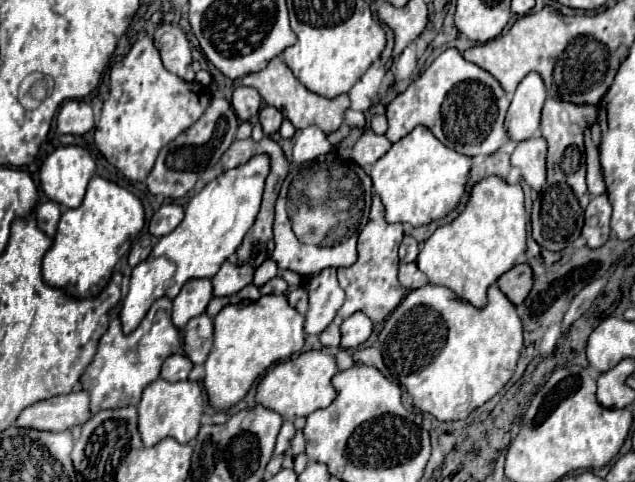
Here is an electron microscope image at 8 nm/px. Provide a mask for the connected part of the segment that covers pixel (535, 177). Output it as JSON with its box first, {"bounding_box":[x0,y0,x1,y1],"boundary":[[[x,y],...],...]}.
{"bounding_box":[511,136,547,192],"boundary":[[[541,136],[519,142],[515,152],[511,154],[511,166],[521,170],[523,180],[535,192],[541,192],[545,184],[545,154],[547,154],[547,142]]]}

